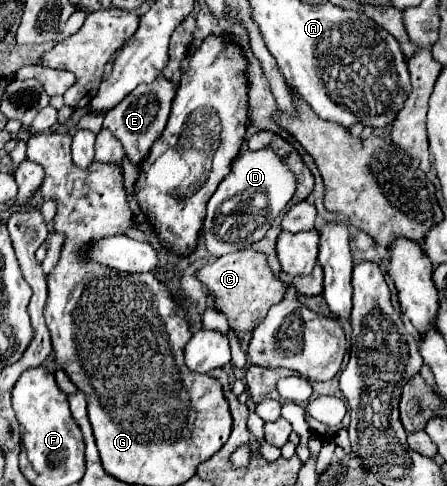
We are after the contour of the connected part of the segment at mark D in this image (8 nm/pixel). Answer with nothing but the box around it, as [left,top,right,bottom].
[202,148,296,258]

